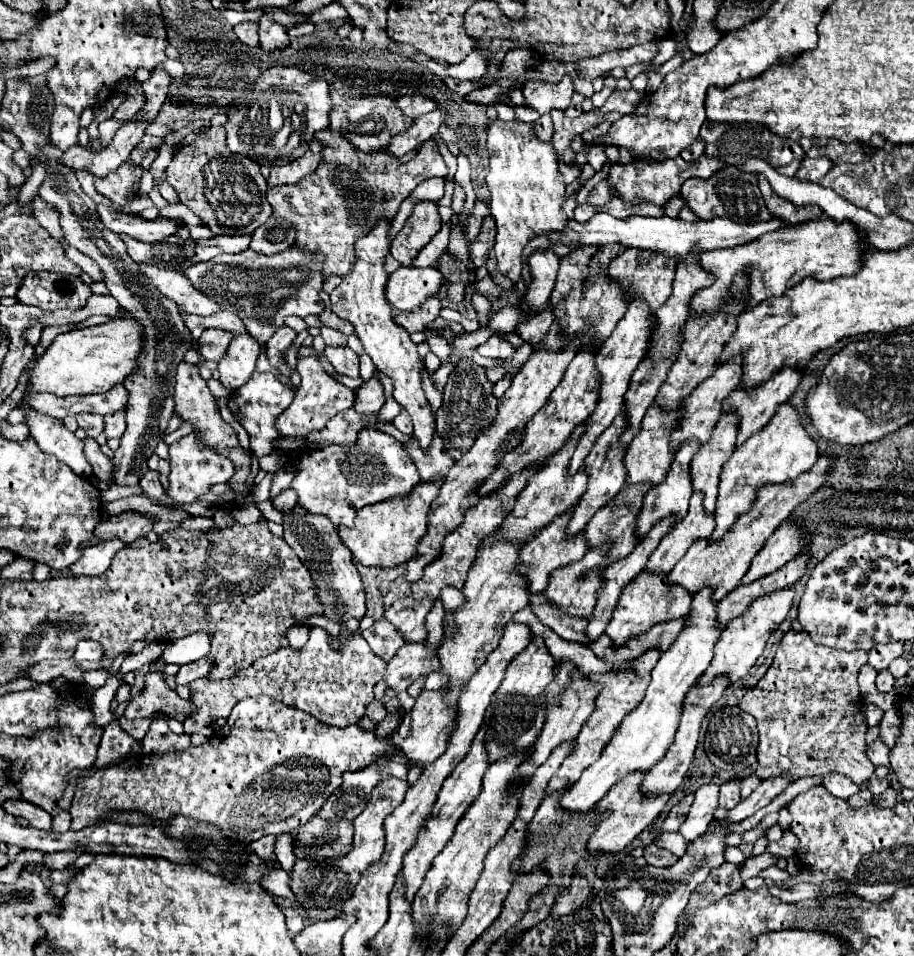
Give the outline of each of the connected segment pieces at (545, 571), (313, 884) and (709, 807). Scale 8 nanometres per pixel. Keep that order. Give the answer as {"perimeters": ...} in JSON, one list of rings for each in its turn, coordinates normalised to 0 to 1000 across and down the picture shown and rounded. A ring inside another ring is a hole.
{"perimeters":[[[[624,536],[608,540],[602,546],[602,550],[593,552],[593,556],[589,556],[589,561],[584,561],[584,565],[580,565],[580,569],[575,569],[569,575],[571,590],[565,594],[565,598],[578,607],[580,619],[593,619],[593,615],[597,615],[597,607],[602,605],[604,596],[635,586],[646,575],[646,573],[641,573],[641,565],[637,565],[637,556],[632,561],[628,561],[628,565],[619,565],[619,561],[615,561],[615,556],[619,556],[619,544],[624,544]]],[[[427,814],[414,820],[405,833],[405,839],[396,847],[396,851],[387,858],[387,887],[385,891],[365,902],[341,902],[341,900],[326,900],[319,910],[319,931],[326,937],[326,948],[335,952],[337,960],[348,962],[361,962],[368,960],[374,954],[374,946],[379,939],[383,939],[383,933],[392,925],[396,912],[414,902],[414,897],[420,891],[420,858],[427,854],[427,849],[442,837],[449,820],[444,816]]],[[[770,820],[761,826],[761,837],[755,845],[751,860],[744,866],[744,872],[751,879],[761,879],[768,870],[772,870],[775,862],[781,858],[781,849],[786,845],[786,820]]]]}

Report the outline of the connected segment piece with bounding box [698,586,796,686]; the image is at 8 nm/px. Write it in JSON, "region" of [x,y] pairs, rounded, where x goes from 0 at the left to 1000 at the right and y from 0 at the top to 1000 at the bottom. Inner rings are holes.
{"region":[[[862,613],[862,615],[856,615],[856,617],[849,617],[849,619],[842,619],[842,621],[836,621],[832,626],[827,626],[816,638],[812,644],[803,646],[790,661],[790,667],[786,672],[786,676],[781,678],[781,688],[775,697],[775,701],[770,703],[770,707],[764,711],[764,718],[772,718],[777,715],[783,707],[796,703],[799,705],[799,711],[805,713],[810,709],[814,709],[818,705],[818,701],[827,695],[829,686],[834,684],[840,667],[845,661],[851,659],[851,655],[858,651],[858,646],[862,644],[867,632],[869,632],[869,623],[871,623],[871,617],[869,613]]]}

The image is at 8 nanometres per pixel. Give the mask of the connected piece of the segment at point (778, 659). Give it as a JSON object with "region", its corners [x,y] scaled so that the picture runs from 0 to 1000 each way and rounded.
{"region":[[[862,659],[849,680],[849,686],[836,705],[836,709],[818,722],[807,741],[827,749],[832,778],[829,778],[829,803],[827,810],[834,816],[847,812],[864,812],[867,816],[884,814],[884,812],[906,812],[910,808],[928,812],[932,818],[941,820],[950,816],[950,826],[961,833],[969,828],[972,816],[961,816],[956,812],[956,799],[947,791],[947,751],[943,747],[943,732],[939,722],[939,703],[947,695],[947,682],[923,682],[897,676],[886,669],[882,659]]]}

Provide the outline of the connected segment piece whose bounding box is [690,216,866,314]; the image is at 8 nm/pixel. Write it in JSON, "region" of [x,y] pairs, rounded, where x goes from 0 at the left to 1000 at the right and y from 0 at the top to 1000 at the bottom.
{"region":[[[906,226],[899,230],[884,230],[882,234],[867,234],[851,243],[842,243],[832,247],[825,253],[812,255],[807,259],[794,262],[779,262],[766,268],[768,278],[781,289],[781,297],[759,308],[757,312],[757,326],[764,328],[783,328],[792,320],[794,312],[799,310],[801,291],[807,285],[816,285],[821,293],[821,310],[825,318],[832,318],[838,312],[856,310],[862,301],[875,297],[880,291],[893,293],[908,293],[917,289],[930,289],[943,280],[943,268],[947,259],[943,259],[943,251],[939,251],[939,243],[934,243],[934,234],[926,230],[926,234],[917,234]]]}

